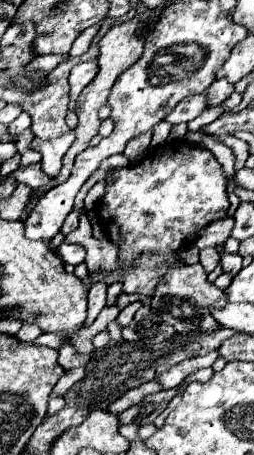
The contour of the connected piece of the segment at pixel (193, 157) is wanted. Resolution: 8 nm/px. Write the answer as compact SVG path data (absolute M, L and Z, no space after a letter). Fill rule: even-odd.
M183 142L179 144L179 148L163 148L163 152L149 154L139 164L113 168L113 182L107 180L105 184L105 196L103 196L99 216L101 216L101 222L105 224L109 240L119 248L117 260L131 262L133 268L129 272L123 272L121 266L117 266L115 270L89 272L87 288L95 282L105 282L107 286L113 282L121 282L125 294L141 294L151 298L155 294L157 284L167 274L167 270L183 266L183 260L179 258L157 258L157 256L177 256L177 252L187 242L197 238L199 230L203 230L215 220L225 218L227 210L229 210L229 194L227 194L227 178L223 174L223 168L217 162L217 158L201 146Z

